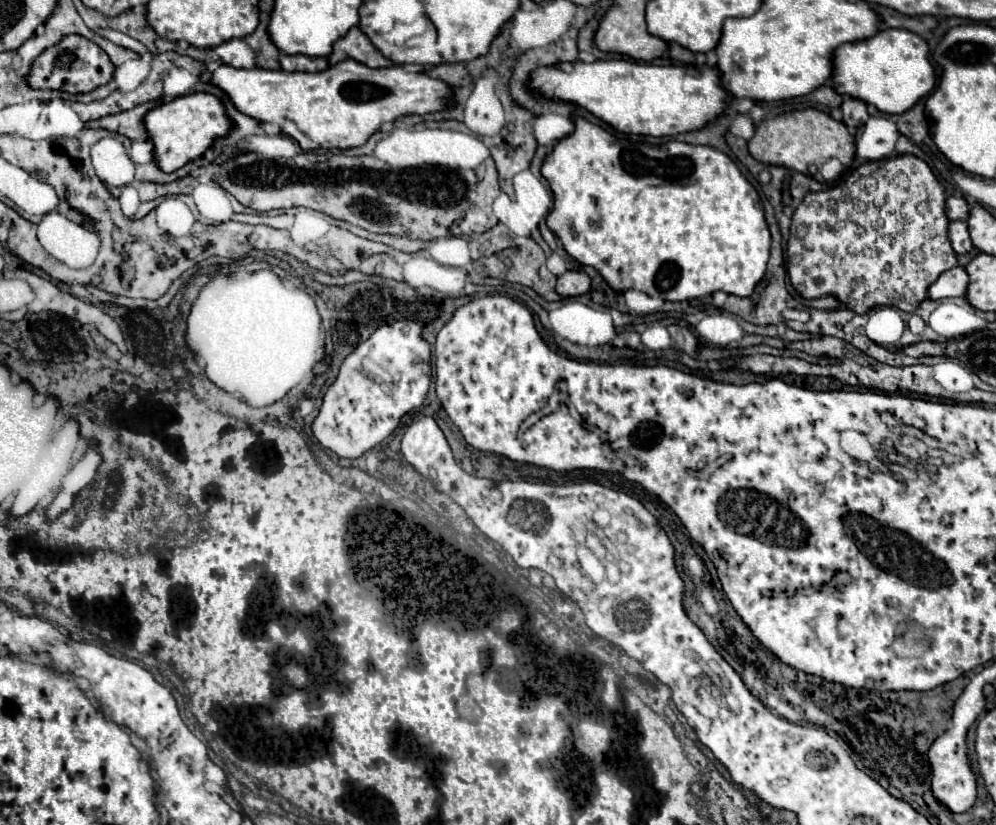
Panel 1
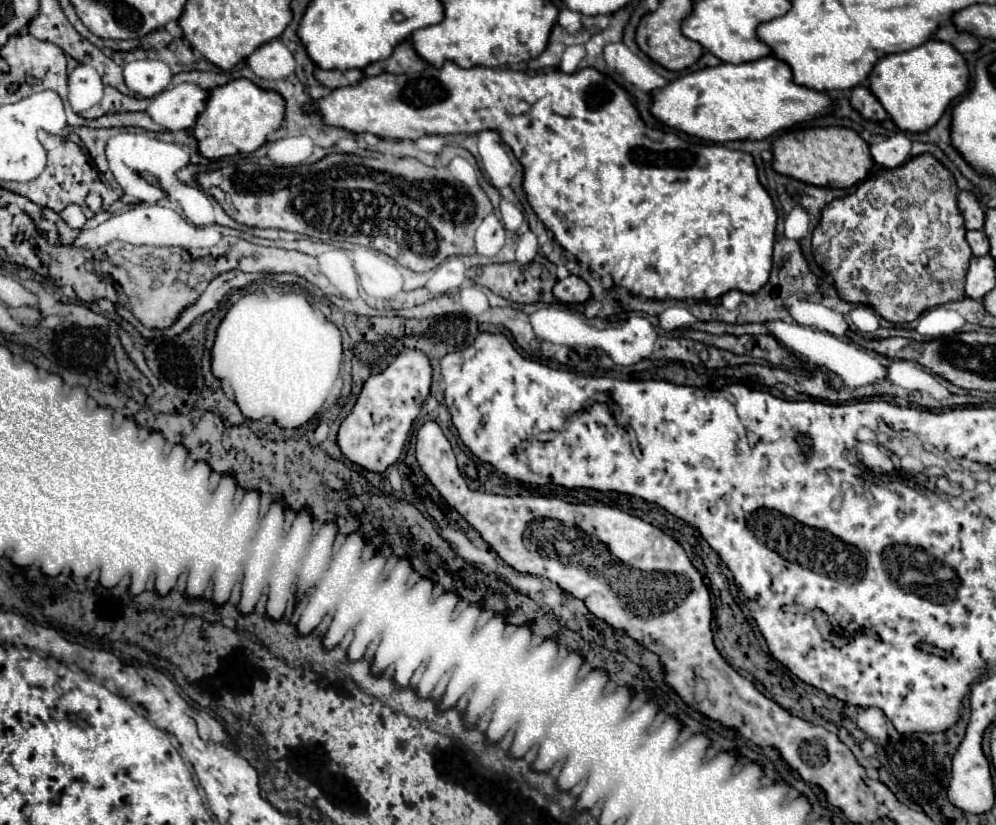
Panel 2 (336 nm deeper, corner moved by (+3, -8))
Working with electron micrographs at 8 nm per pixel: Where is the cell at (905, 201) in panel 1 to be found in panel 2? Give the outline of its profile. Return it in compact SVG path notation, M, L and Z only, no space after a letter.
M930 153L912 157L896 169L882 169L842 199L822 209L820 223L812 233L812 255L816 265L832 275L840 299L862 303L880 313L886 321L908 323L922 311L940 303L964 297L964 277L972 251L964 239L966 227L956 205L958 187L952 173Z

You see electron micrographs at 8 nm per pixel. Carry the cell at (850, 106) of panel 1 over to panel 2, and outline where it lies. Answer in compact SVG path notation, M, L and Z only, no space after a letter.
M858 85L852 89L850 93L850 105L864 117L870 121L884 121L888 117L888 113L884 111L884 107L880 105L880 101L870 93L868 87Z

